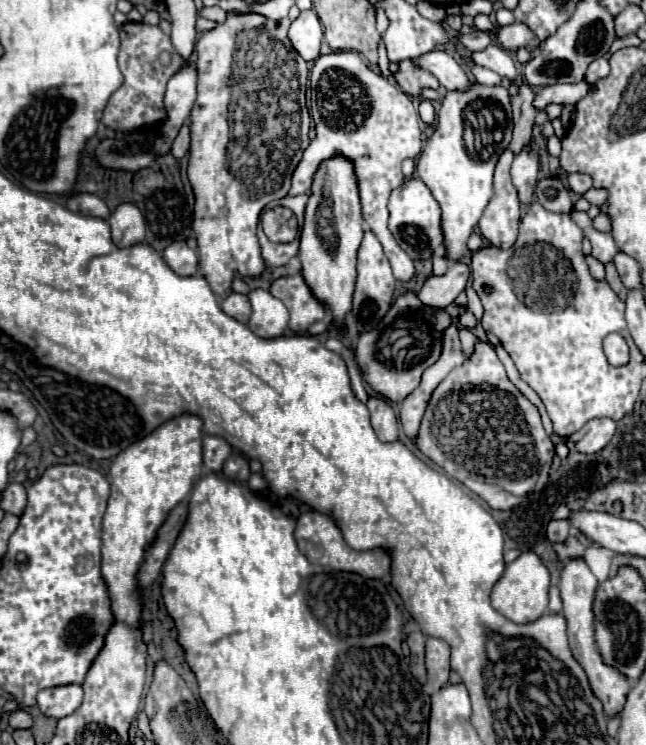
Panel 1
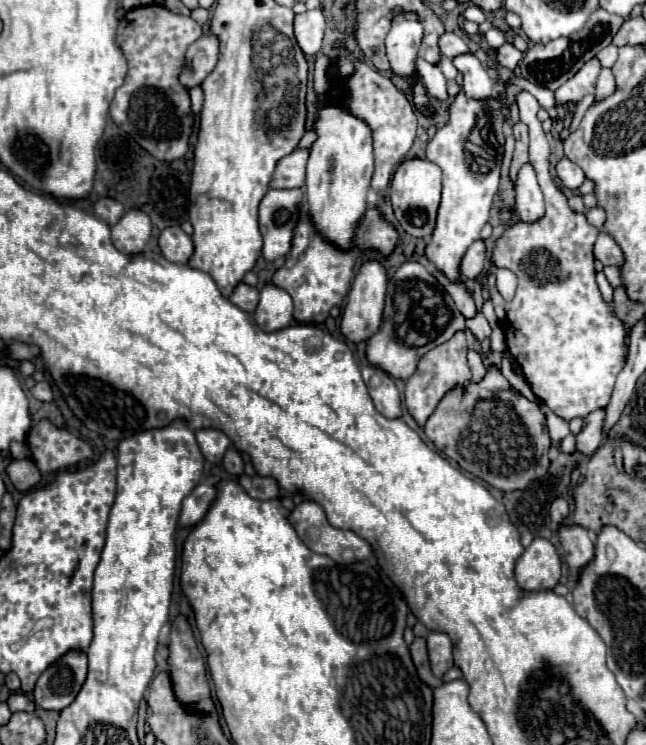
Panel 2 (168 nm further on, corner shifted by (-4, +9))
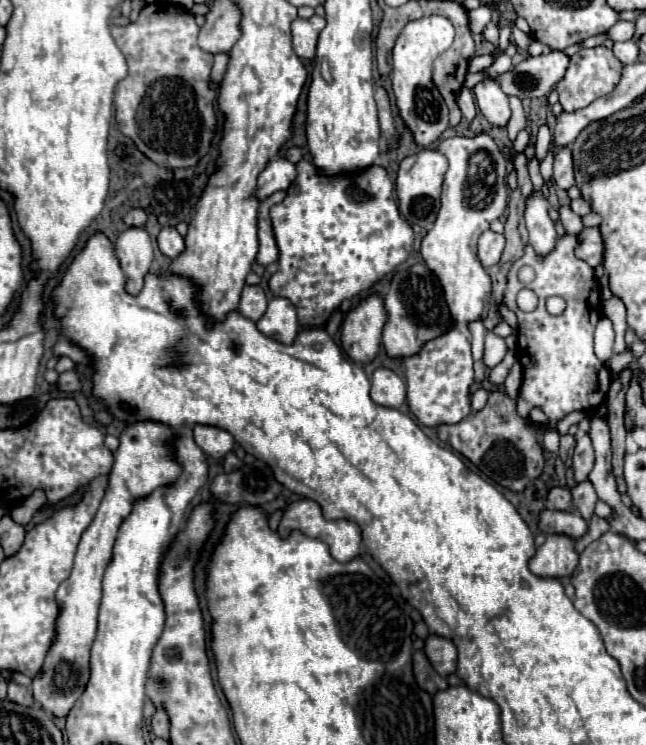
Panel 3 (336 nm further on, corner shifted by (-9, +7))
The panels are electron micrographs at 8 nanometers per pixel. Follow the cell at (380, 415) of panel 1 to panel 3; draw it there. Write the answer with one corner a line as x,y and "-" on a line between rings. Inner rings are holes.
380,367
372,375
370,397
378,405
400,409
406,401
406,385
394,371

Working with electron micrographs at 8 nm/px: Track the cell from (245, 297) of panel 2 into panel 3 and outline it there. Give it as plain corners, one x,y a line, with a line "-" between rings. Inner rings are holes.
246,285
242,291
242,299
240,299
240,313
252,321
258,321
264,311
266,311
266,295
262,291
260,285

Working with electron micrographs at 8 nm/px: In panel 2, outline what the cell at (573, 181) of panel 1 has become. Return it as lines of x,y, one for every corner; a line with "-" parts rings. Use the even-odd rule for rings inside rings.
561,159
557,165
557,177
563,187
567,189
579,189
581,183
585,181
585,173
579,165
571,163
569,159

